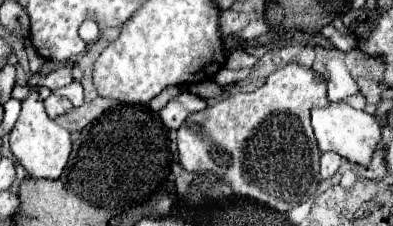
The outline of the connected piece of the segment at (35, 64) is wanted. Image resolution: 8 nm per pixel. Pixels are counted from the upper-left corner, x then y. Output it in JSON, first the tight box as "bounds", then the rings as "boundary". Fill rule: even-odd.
{"bounds":[26,34,44,74],"boundary":[[[26,34],[26,52],[28,52],[28,60],[30,60],[30,70],[36,74],[36,72],[40,70],[42,62],[44,62],[44,58],[36,52],[36,48],[32,46],[32,42],[30,42],[30,36],[28,36],[28,34]]]}

